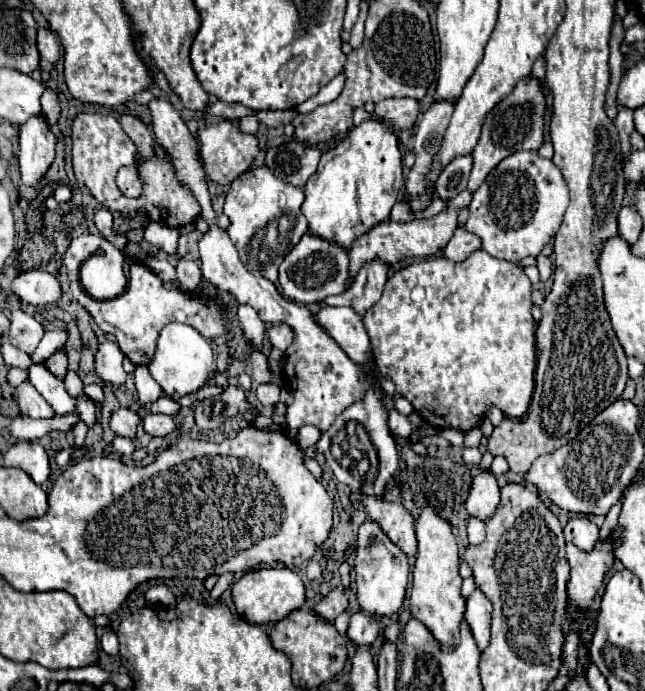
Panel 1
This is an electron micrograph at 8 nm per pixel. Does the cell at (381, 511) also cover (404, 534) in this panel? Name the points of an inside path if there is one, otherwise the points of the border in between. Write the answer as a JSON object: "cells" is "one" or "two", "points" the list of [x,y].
{"cells":"one","points":[[407,532]]}

